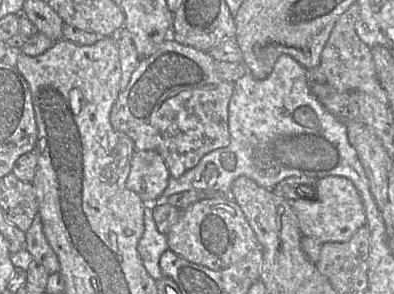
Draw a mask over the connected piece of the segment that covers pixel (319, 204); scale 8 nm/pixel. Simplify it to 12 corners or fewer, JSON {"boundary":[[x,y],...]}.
{"boundary":[[327,176],[288,200],[303,236],[346,242],[366,224],[354,184]]}

